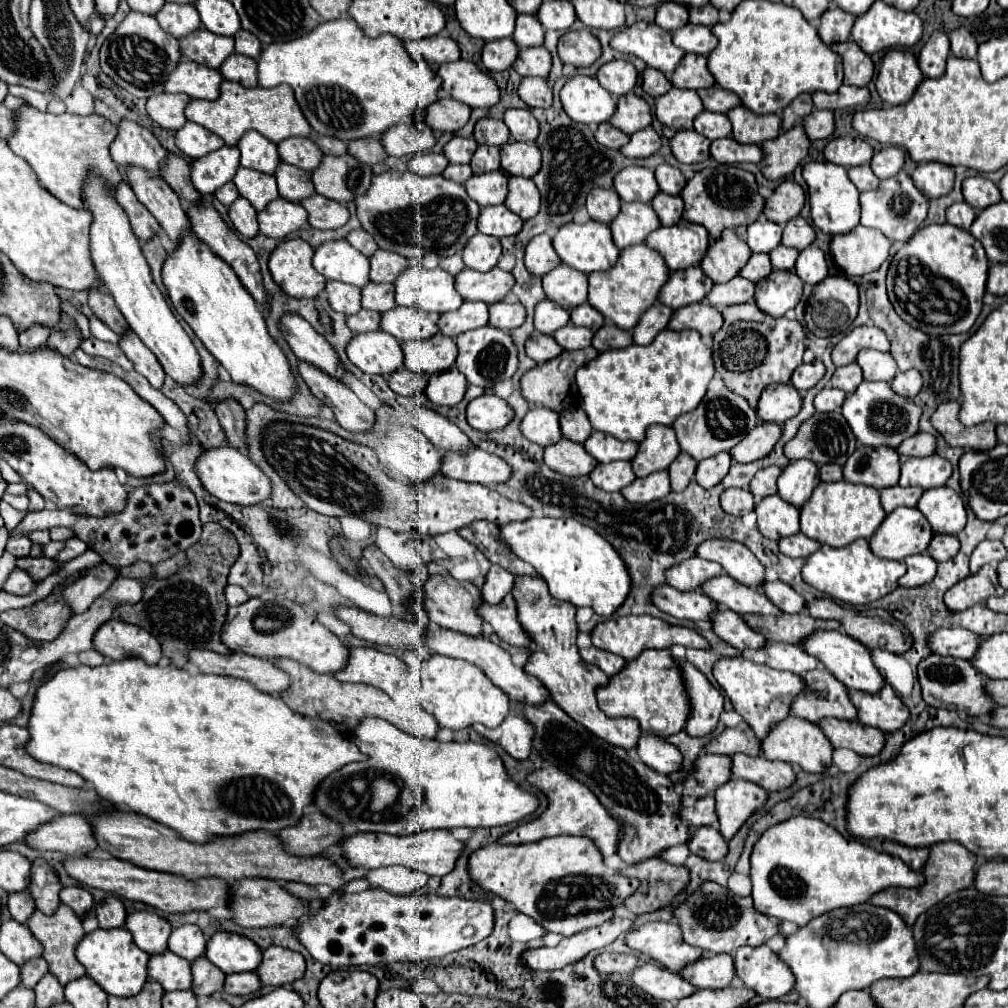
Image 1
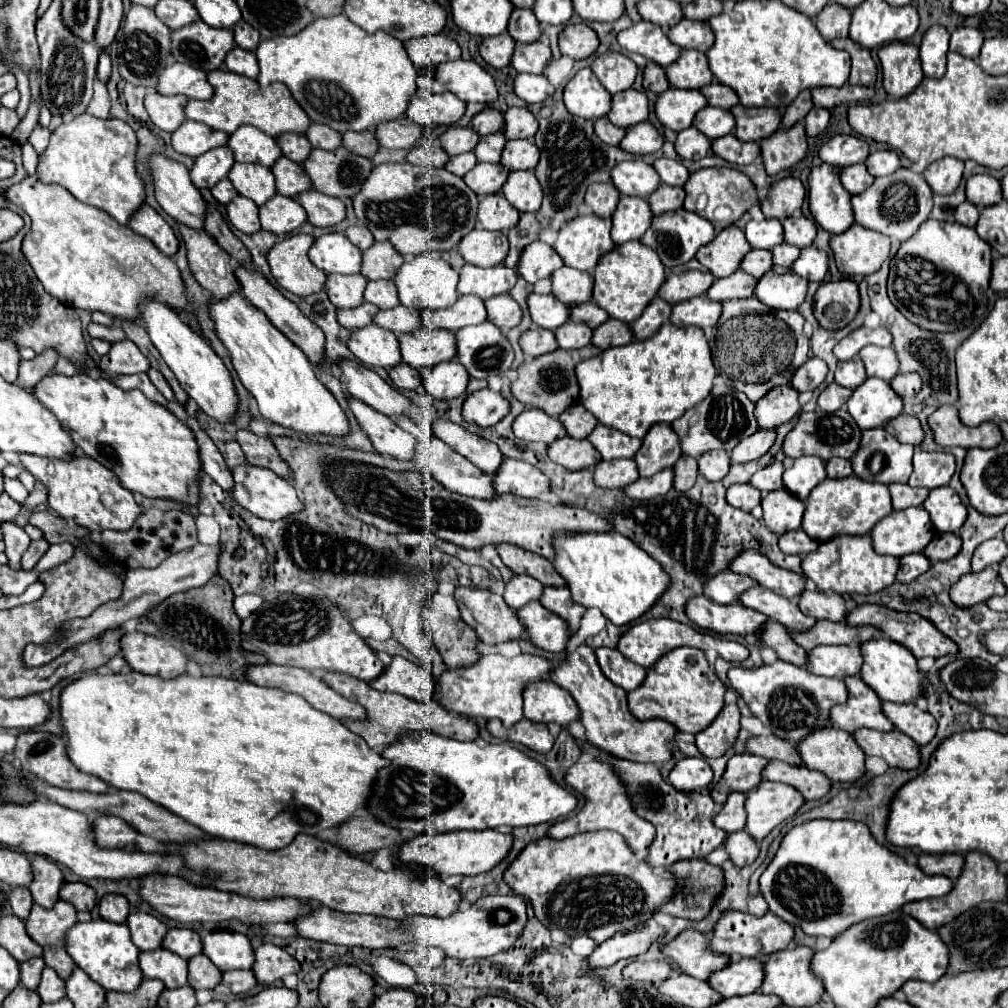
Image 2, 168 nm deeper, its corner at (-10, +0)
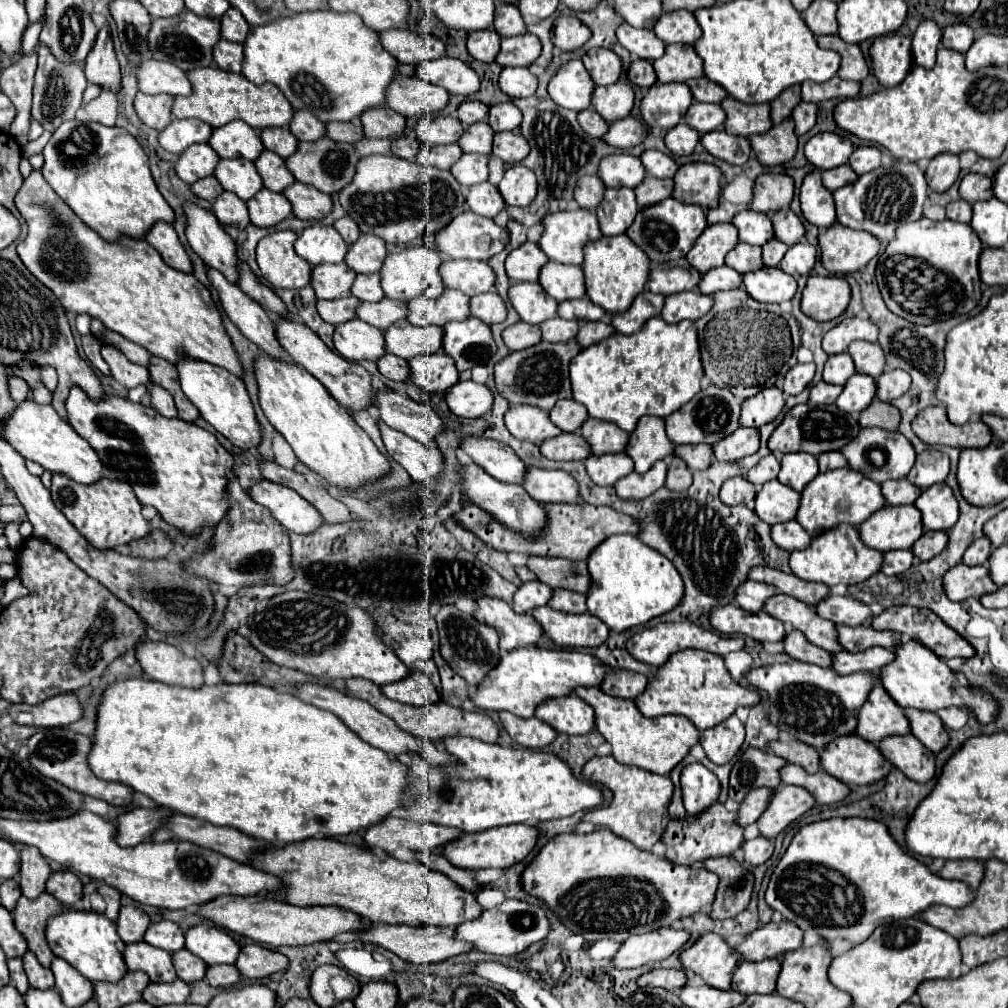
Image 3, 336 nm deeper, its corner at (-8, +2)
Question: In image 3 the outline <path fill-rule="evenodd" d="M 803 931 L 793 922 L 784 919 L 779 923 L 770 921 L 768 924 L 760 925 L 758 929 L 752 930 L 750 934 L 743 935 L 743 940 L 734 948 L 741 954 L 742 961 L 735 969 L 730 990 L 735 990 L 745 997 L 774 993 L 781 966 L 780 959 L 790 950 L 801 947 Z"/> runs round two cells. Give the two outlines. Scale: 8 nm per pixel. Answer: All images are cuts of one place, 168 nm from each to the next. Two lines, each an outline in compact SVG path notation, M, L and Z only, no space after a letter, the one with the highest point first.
M788 920L779 923L770 921L743 935L743 940L735 946L742 959L761 961L782 959L790 950L799 949L802 945L803 931Z
M742 959L731 979L730 990L745 997L754 994L772 994L779 977L780 959L749 961Z

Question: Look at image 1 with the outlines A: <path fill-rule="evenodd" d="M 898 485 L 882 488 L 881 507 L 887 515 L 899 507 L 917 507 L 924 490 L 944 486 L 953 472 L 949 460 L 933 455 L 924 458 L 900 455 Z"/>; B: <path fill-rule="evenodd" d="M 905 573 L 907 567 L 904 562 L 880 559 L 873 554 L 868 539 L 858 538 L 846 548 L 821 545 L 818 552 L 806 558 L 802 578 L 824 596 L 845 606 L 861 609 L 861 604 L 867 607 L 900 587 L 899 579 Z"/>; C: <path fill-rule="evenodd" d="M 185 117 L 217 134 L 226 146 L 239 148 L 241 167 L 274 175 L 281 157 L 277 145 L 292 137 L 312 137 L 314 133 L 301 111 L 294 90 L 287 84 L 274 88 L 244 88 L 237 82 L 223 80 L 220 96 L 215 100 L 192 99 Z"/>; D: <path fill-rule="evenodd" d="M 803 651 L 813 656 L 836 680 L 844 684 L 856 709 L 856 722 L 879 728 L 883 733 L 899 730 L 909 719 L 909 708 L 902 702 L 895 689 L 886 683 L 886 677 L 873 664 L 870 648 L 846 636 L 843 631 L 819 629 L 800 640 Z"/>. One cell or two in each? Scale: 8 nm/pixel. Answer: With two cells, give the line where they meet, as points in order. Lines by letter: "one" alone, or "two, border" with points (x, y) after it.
A: two, border (897, 485), (919, 485), (924, 489)
B: one
C: two, border (277, 144), (258, 131), (251, 129), (241, 137), (236, 146)
D: two, border (885, 682), (878, 690), (873, 692), (859, 689), (847, 690)

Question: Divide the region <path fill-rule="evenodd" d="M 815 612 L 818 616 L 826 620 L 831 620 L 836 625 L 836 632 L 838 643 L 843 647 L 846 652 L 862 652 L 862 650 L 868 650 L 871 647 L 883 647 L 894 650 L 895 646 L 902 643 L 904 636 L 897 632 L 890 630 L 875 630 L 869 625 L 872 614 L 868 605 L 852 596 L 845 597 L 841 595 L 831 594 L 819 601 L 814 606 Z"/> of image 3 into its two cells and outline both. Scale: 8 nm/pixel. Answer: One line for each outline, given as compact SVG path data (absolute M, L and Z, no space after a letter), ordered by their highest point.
M831 594L814 606L818 616L831 620L835 625L862 626L870 623L872 614L868 605L852 596Z
M836 625L838 643L846 652L862 652L871 647L883 647L894 650L902 643L904 636L890 630L875 630L871 625Z

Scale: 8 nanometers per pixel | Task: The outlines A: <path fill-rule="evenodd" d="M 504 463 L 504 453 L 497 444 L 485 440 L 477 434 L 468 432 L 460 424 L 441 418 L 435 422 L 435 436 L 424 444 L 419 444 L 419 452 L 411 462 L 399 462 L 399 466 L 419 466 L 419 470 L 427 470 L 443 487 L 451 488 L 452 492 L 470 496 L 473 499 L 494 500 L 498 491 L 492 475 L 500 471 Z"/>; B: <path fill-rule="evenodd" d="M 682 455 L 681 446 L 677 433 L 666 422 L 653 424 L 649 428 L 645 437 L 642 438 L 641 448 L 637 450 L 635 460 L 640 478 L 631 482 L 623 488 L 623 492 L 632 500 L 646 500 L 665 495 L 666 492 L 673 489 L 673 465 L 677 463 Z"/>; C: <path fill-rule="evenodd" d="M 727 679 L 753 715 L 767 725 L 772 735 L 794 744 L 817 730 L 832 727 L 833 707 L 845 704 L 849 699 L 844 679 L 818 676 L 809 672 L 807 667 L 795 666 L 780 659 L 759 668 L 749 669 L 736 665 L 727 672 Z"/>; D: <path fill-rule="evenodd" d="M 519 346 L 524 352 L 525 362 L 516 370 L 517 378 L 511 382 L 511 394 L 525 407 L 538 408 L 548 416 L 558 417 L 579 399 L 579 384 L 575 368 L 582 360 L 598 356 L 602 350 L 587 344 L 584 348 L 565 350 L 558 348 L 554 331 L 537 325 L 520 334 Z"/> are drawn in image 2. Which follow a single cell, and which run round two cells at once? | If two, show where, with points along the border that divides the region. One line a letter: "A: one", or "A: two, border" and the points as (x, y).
A: two, border (435, 436), (439, 437), (481, 470), (491, 475)
B: two, border (671, 468), (664, 467), (648, 477), (640, 477)
C: one
D: two, border (557, 349), (541, 354), (525, 358)

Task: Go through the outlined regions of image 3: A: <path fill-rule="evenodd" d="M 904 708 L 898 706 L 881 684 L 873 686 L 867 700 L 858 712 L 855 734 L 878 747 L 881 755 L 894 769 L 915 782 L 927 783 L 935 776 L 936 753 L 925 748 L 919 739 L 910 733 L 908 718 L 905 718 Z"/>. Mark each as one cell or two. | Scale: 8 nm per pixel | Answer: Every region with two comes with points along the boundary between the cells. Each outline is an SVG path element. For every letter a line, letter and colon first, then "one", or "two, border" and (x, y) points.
A: two, border (909, 733), (885, 736), (877, 745)

